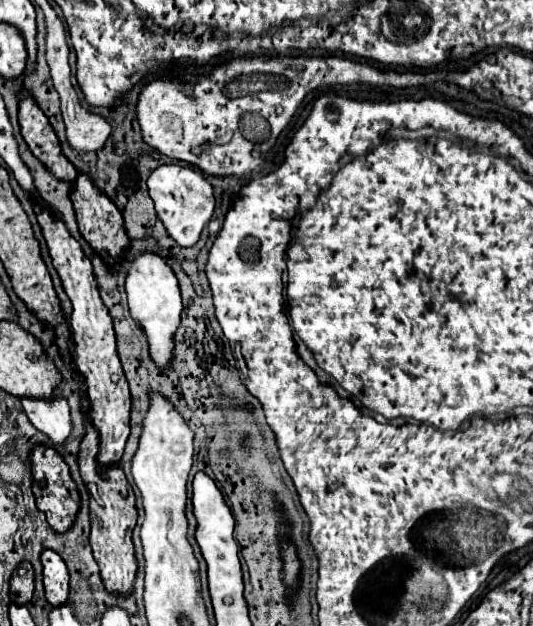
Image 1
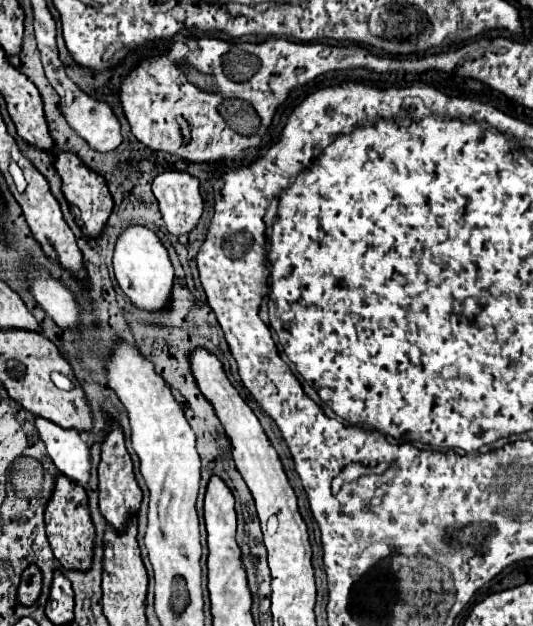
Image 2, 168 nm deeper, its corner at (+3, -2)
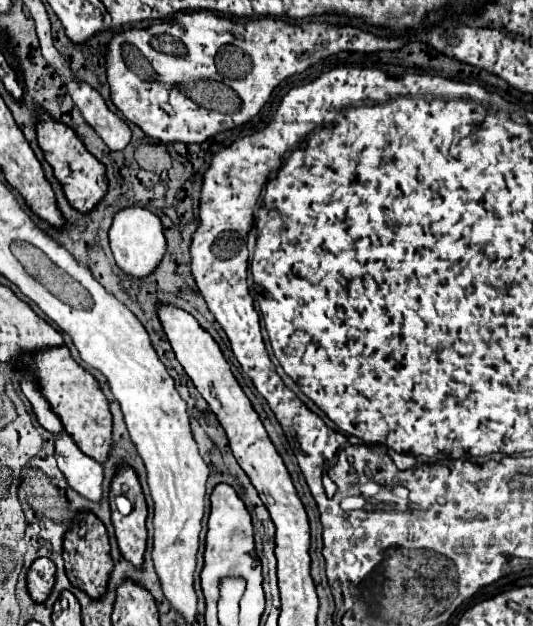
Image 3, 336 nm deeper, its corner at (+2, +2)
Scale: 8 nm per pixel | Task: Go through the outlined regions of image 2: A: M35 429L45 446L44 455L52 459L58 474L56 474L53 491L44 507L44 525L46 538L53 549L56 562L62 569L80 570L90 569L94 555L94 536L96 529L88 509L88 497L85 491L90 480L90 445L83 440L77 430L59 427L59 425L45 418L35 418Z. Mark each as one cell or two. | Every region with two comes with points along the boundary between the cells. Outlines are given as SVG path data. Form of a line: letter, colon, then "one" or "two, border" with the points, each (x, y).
A: two, border (58, 472), (60, 471), (84, 488)

